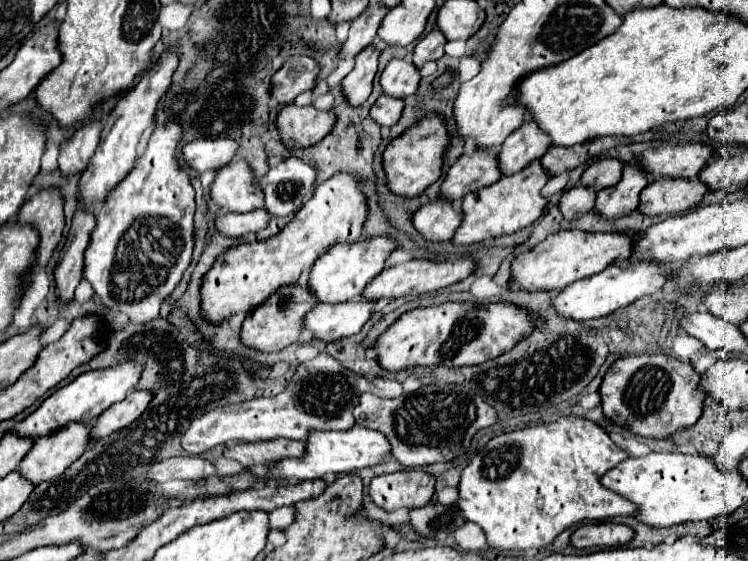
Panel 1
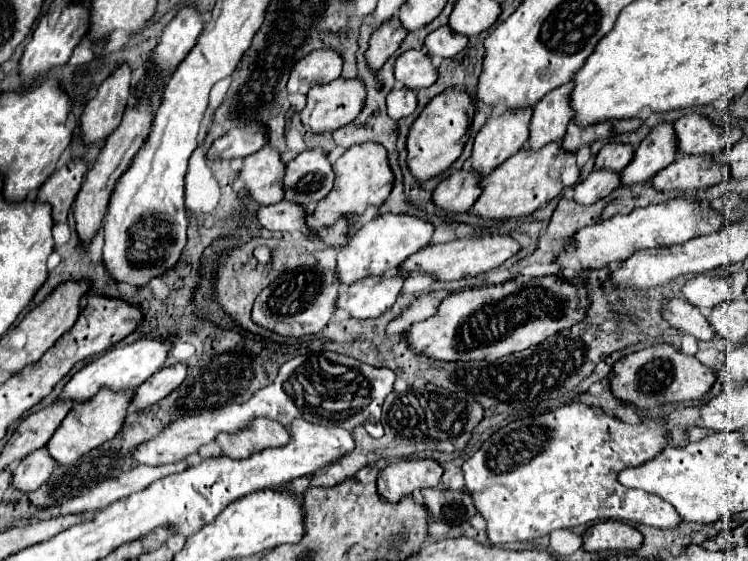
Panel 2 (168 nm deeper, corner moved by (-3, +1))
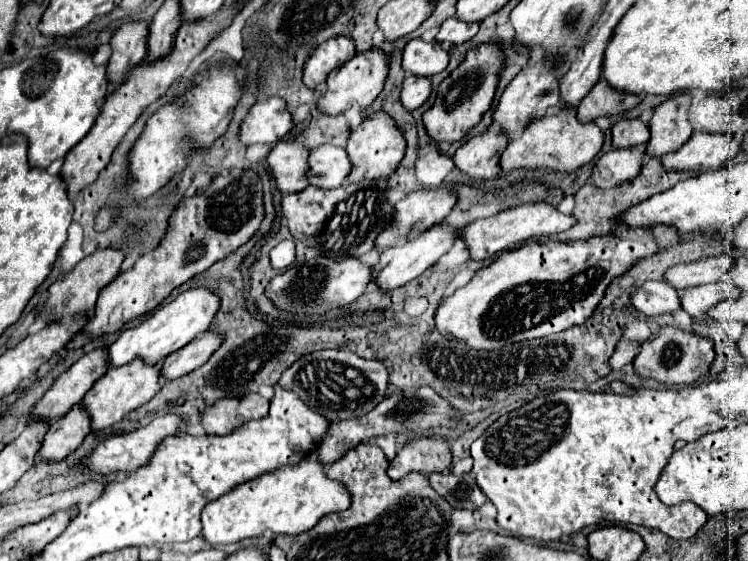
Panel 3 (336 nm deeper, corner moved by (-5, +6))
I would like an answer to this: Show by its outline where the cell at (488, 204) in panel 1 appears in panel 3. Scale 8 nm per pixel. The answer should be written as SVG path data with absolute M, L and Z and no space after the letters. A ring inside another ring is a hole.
M563 108L553 116L543 116L541 120L533 120L521 134L513 136L501 156L501 170L503 174L509 174L511 170L553 170L553 172L561 172L561 174L571 174L575 170L579 170L583 164L589 164L597 152L603 146L603 132L599 130L599 126L595 122L589 124L581 124L575 116L573 108Z

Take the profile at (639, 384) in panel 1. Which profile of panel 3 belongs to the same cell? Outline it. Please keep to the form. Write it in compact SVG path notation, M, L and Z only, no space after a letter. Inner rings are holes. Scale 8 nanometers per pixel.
M665 326L641 344L641 350L633 360L633 368L639 376L675 386L675 384L695 384L701 376L709 372L713 360L715 360L715 350L713 350L711 340Z

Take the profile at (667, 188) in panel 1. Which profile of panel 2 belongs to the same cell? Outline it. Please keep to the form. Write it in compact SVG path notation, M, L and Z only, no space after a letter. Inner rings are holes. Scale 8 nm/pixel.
M677 155L677 159L661 169L651 181L655 189L693 193L701 187L713 187L723 179L721 163L713 155Z

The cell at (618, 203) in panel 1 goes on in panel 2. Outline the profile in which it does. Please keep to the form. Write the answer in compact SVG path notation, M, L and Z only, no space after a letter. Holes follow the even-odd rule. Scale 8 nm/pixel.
M673 123L655 125L651 129L651 133L635 149L633 161L621 171L621 185L631 185L631 183L641 183L641 181L653 179L659 169L665 169L677 157L677 153L679 153L677 151L677 135L675 135L675 129L673 129Z

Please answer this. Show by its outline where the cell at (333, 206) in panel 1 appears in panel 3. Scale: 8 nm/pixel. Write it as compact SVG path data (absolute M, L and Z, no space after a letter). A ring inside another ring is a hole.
M377 112L351 132L345 150L351 160L351 176L347 176L349 184L357 184L363 180L387 180L399 168L399 162L405 156L405 140L395 122L387 114Z

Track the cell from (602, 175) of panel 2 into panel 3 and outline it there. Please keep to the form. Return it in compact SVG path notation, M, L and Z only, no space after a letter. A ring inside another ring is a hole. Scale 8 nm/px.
M639 146L603 154L591 170L591 184L595 184L595 188L613 188L615 184L635 178L639 174L643 156L645 150Z

